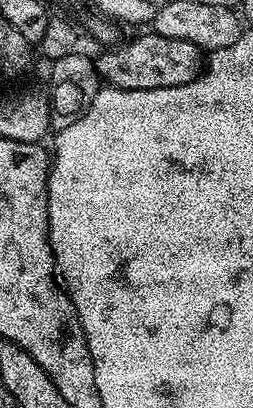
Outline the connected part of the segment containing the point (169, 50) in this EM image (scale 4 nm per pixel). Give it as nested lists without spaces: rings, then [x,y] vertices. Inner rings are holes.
[[[146,31],[146,36],[137,36],[134,40],[118,42],[106,47],[101,57],[97,56],[95,63],[100,79],[110,88],[123,90],[159,90],[171,86],[183,86],[197,79],[203,71],[203,49],[195,46],[195,42],[183,42],[183,38],[163,38],[158,32]]]

